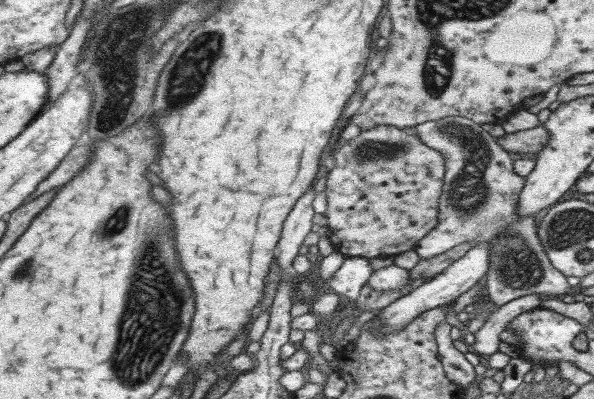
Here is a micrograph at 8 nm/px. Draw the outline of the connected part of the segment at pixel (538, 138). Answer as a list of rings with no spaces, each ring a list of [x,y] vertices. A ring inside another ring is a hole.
[[[540,124],[533,129],[516,131],[496,137],[496,142],[508,153],[537,153],[548,142],[549,132]]]

